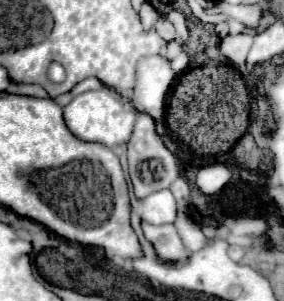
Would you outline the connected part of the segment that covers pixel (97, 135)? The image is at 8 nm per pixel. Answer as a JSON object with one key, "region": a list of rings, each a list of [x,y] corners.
{"region":[[[101,87],[97,91],[85,91],[85,93],[73,97],[71,103],[67,107],[63,107],[63,117],[73,135],[77,135],[83,141],[99,141],[107,147],[125,143],[133,131],[131,107],[125,103],[125,99],[117,91],[113,91],[109,87]]]}

